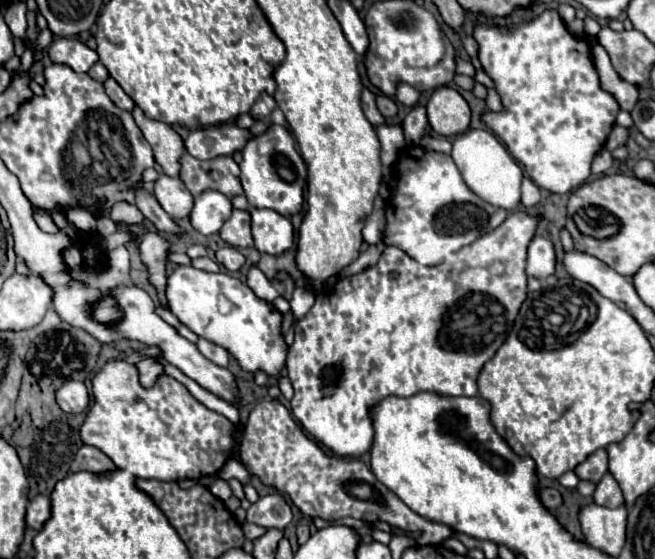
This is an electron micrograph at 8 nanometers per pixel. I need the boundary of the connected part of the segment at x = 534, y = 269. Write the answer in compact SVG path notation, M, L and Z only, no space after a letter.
M535 236L529 244L527 252L527 276L533 276L537 280L545 280L555 272L555 248L553 242L541 236Z

